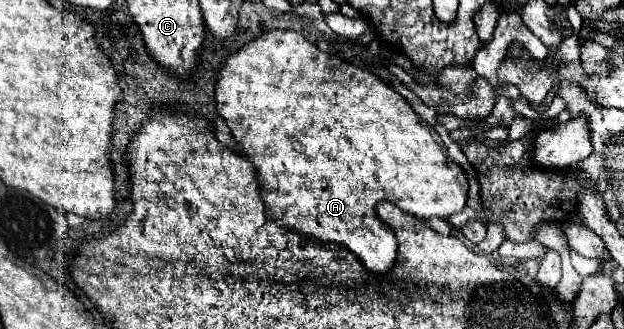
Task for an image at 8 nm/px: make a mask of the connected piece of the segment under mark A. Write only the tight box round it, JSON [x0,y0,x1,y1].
[215,30,469,276]

